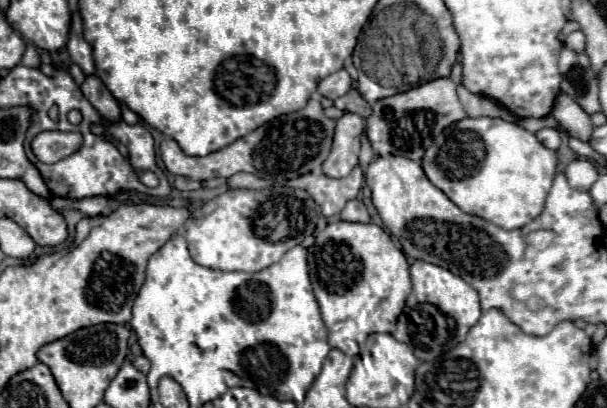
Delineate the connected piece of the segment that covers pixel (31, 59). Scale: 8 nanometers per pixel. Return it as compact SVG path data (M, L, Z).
M25 40L25 44L27 44L27 50L25 50L23 58L21 58L21 64L23 66L31 66L31 68L39 68L41 66L41 60L39 60L37 48L29 40Z

